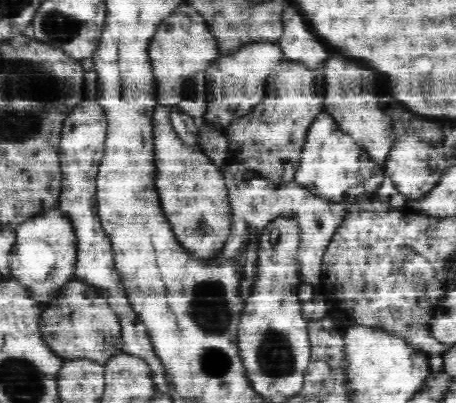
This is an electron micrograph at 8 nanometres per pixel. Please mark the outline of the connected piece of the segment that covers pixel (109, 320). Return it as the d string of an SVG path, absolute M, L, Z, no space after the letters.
M76 278L61 287L58 299L41 311L39 327L44 343L63 359L87 357L104 365L106 359L123 352L121 325L106 297Z

